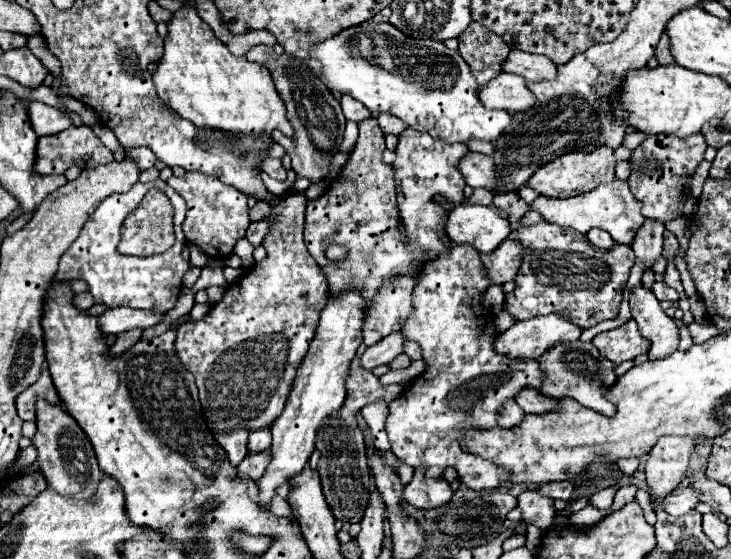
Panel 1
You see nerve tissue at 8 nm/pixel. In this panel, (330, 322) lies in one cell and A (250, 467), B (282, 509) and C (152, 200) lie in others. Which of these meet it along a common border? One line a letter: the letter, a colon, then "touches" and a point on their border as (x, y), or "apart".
A: touches (266, 466)
B: touches (270, 501)
C: apart

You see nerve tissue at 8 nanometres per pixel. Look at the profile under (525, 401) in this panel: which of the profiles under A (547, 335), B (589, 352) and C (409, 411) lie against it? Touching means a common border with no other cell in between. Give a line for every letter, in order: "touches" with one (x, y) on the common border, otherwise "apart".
A: apart
B: touches (547, 395)
C: touches (527, 387)

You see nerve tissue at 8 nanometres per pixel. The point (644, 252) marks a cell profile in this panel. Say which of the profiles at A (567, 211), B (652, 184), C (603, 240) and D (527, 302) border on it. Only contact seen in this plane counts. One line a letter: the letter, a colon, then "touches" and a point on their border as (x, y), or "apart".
A: touches (637, 230)
B: touches (655, 219)
C: apart
D: touches (632, 252)

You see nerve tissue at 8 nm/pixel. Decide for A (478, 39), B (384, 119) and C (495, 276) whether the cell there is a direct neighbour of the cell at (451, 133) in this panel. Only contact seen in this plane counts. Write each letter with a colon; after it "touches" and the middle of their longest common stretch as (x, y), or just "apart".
A: touches (468, 67)
B: touches (396, 116)
C: apart

